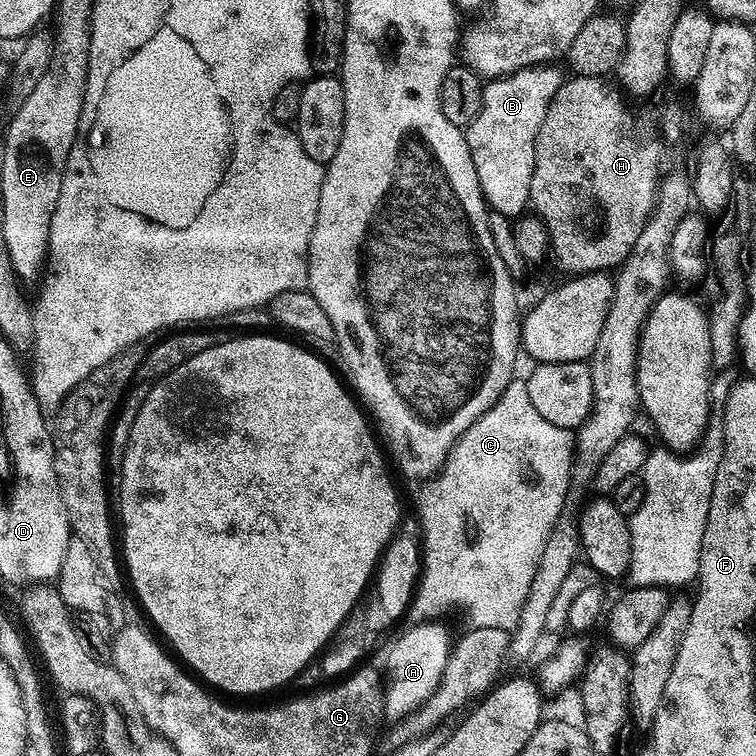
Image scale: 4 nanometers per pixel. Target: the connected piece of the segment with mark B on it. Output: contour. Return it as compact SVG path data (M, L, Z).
M552 62L535 64L532 68L523 68L508 76L485 83L482 110L478 118L474 118L474 122L466 129L470 158L474 158L474 170L478 174L478 182L484 199L491 211L500 212L503 216L519 217L529 207L528 195L530 194L530 178L534 174L534 150L538 130L546 118L546 110L554 94L558 94L558 90L566 79L565 73L560 73L556 67L557 65Z

